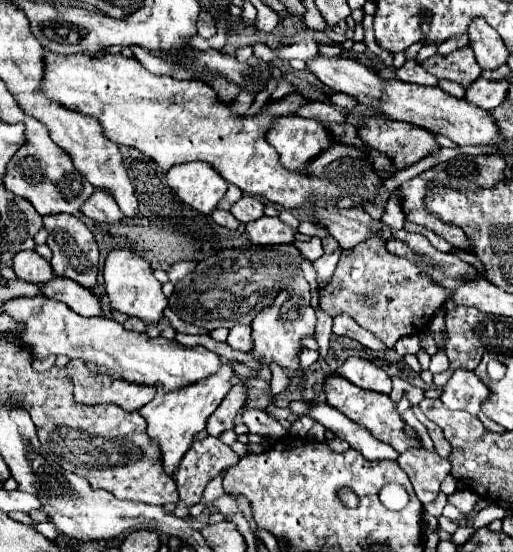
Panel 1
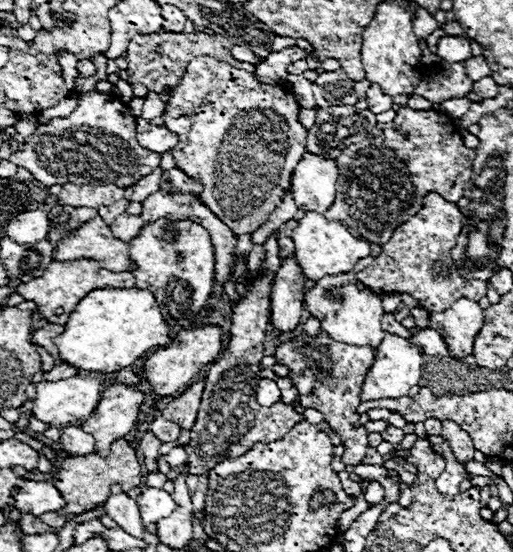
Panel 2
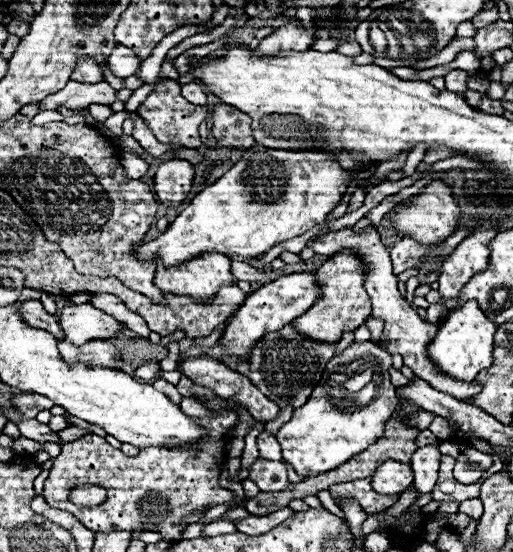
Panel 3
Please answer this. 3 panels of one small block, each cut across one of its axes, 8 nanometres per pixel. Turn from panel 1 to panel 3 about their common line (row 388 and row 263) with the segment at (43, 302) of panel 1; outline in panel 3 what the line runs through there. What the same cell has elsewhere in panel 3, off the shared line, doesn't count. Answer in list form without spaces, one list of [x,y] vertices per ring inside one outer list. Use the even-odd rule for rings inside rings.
[[[258,144],[246,150],[242,160],[234,164],[232,170],[228,170],[220,180],[216,180],[212,186],[206,186],[200,194],[196,194],[164,234],[160,234],[156,240],[142,244],[136,252],[136,258],[144,258],[144,260],[160,258],[166,266],[172,266],[188,258],[194,258],[200,252],[210,252],[210,250],[216,250],[226,256],[236,254],[240,258],[262,256],[272,246],[278,246],[290,238],[308,232],[312,226],[322,224],[346,194],[346,186],[350,178],[352,178],[352,170],[344,170],[340,166],[340,160],[334,154],[328,154],[326,150],[318,150],[318,148],[274,150]]]

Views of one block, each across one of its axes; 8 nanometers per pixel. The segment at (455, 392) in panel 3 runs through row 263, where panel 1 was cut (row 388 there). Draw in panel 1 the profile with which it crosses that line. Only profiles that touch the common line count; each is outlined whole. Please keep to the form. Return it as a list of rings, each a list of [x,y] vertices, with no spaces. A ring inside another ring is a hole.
[[[356,356],[348,358],[344,362],[344,366],[340,366],[336,370],[336,374],[364,390],[374,390],[374,392],[382,392],[382,394],[390,394],[390,390],[392,390],[392,382],[390,382],[388,374],[364,358],[356,358]]]

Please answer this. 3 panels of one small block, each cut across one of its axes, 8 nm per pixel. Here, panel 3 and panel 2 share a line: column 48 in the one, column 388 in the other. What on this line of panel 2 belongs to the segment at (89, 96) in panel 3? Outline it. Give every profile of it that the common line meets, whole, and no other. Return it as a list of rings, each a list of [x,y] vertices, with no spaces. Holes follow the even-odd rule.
[[[372,84],[370,90],[366,92],[366,102],[368,102],[368,108],[370,108],[374,114],[386,112],[386,110],[392,108],[392,98],[388,98],[380,88],[376,88],[376,84]]]

